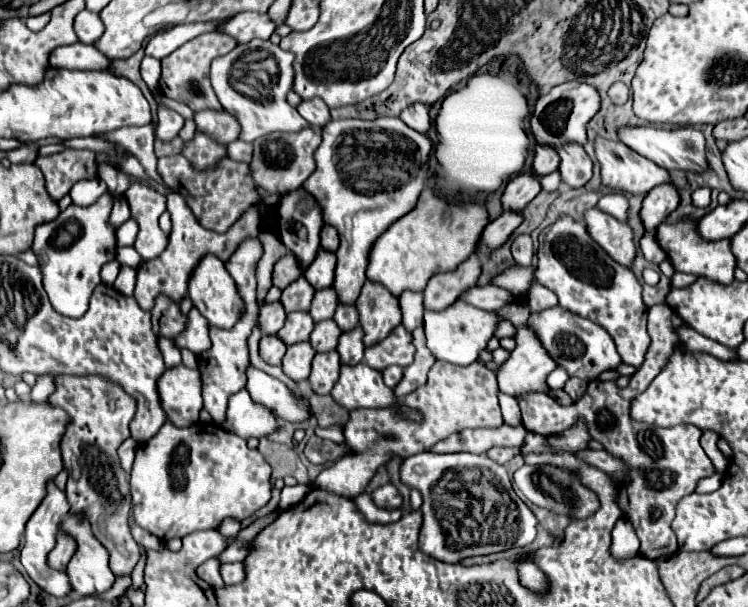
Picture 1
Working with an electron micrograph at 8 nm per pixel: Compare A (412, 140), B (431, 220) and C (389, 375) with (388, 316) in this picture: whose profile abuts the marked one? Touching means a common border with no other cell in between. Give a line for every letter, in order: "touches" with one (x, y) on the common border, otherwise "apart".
A: touches (359, 292)
B: touches (383, 287)
C: apart

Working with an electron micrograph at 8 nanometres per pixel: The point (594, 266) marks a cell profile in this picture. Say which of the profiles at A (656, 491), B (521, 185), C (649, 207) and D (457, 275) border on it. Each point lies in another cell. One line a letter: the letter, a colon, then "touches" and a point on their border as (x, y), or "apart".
A: touches (649, 337)
B: apart
C: apart
D: apart

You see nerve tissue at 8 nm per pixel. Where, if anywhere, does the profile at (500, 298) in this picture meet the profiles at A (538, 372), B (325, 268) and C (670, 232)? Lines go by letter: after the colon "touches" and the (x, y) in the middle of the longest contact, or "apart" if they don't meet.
A: touches (506, 305)
B: apart
C: apart

